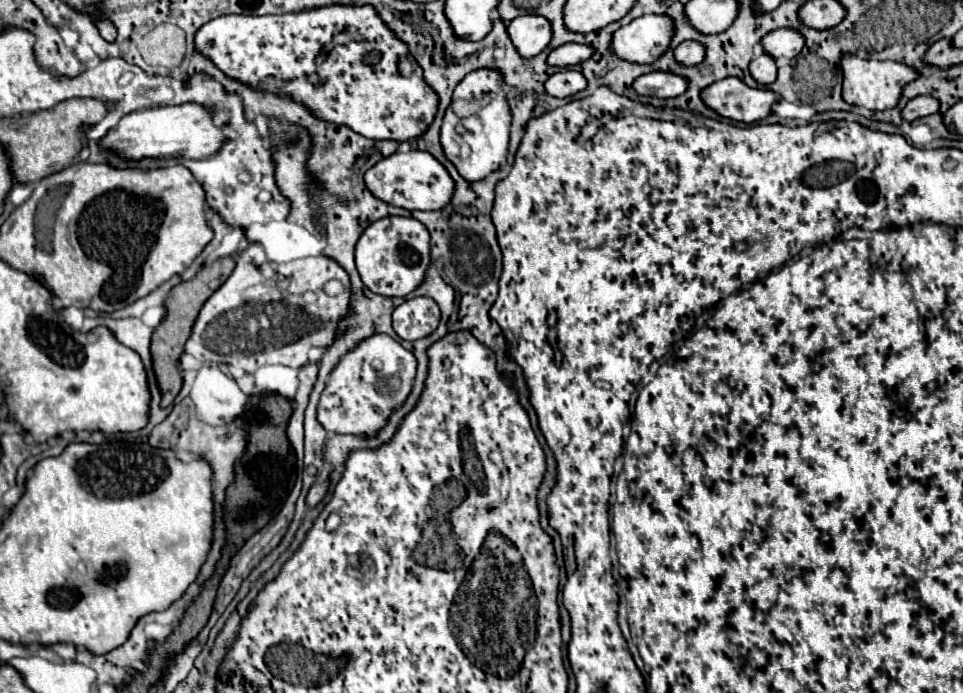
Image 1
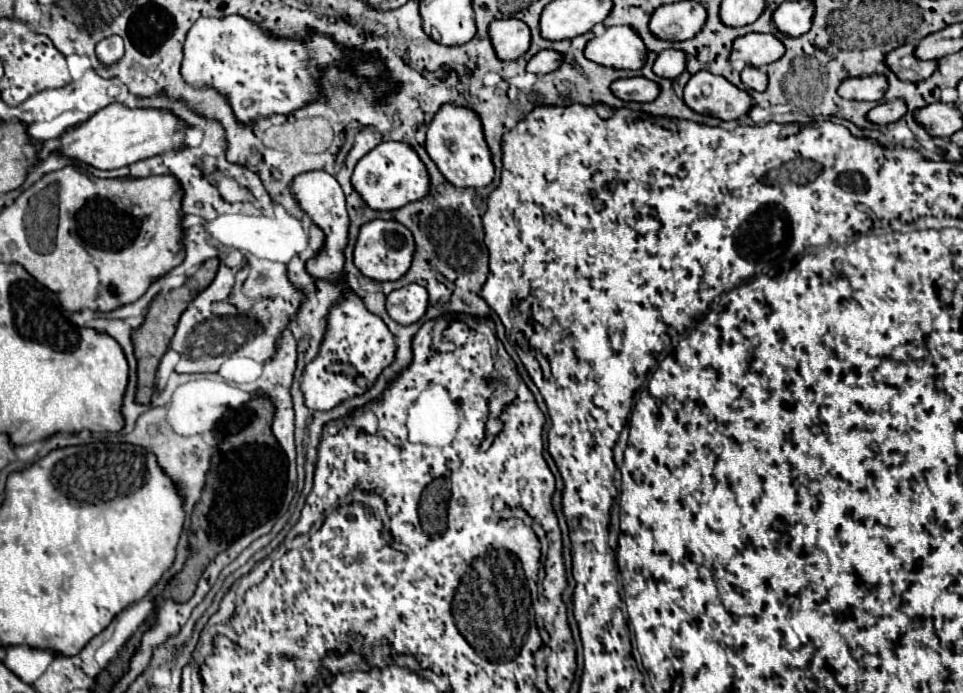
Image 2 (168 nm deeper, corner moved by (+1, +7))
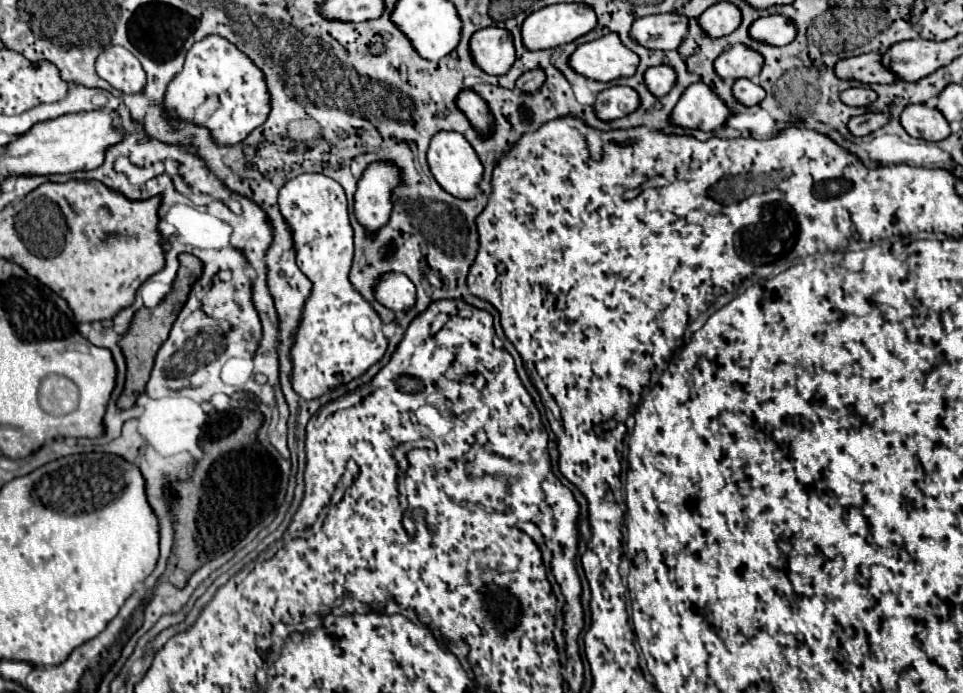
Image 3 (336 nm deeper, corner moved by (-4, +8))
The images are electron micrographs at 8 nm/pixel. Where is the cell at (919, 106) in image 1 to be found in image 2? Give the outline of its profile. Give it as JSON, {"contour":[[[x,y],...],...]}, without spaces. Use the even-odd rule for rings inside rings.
{"contour":[[[894,99],[890,103],[882,103],[882,105],[874,107],[868,113],[868,119],[878,125],[886,125],[886,123],[894,123],[894,121],[902,119],[904,115],[906,115],[906,103],[902,103],[902,99]]]}

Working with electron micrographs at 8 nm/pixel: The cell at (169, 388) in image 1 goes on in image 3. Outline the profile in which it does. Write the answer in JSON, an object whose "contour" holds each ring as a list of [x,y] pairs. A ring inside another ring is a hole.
{"contour":[[[181,254],[179,256],[179,270],[177,270],[177,278],[173,280],[173,290],[155,306],[155,308],[141,308],[135,312],[129,330],[121,336],[119,340],[119,348],[123,350],[125,358],[127,358],[127,382],[123,388],[123,394],[117,398],[117,408],[127,410],[135,404],[137,396],[145,390],[145,384],[149,380],[151,368],[153,368],[153,360],[155,354],[159,350],[159,346],[167,340],[173,322],[177,320],[177,314],[181,312],[183,304],[187,302],[189,290],[193,286],[193,282],[201,276],[201,260],[195,258],[193,254]]]}

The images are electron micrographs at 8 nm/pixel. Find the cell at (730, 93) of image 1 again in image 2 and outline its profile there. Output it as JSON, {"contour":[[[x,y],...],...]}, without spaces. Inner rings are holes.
{"contour":[[[708,71],[696,73],[684,87],[684,101],[690,109],[724,121],[744,119],[752,109],[748,91],[738,89],[726,77]]]}

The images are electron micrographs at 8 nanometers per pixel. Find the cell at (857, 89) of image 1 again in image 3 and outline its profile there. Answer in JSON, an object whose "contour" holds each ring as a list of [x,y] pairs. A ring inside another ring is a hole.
{"contour":[[[857,86],[841,92],[841,102],[847,106],[869,106],[877,100],[877,94],[869,86]]]}

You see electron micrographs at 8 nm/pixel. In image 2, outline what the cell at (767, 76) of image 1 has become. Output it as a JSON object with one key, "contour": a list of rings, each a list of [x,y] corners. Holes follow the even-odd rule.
{"contour":[[[744,67],[740,77],[742,77],[742,83],[746,85],[746,89],[764,91],[768,87],[768,75],[758,67]]]}

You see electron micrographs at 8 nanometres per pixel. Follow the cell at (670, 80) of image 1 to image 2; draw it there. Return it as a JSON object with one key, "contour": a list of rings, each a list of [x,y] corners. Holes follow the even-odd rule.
{"contour":[[[630,77],[618,79],[612,83],[612,93],[624,101],[654,101],[660,95],[660,85],[646,77]]]}

